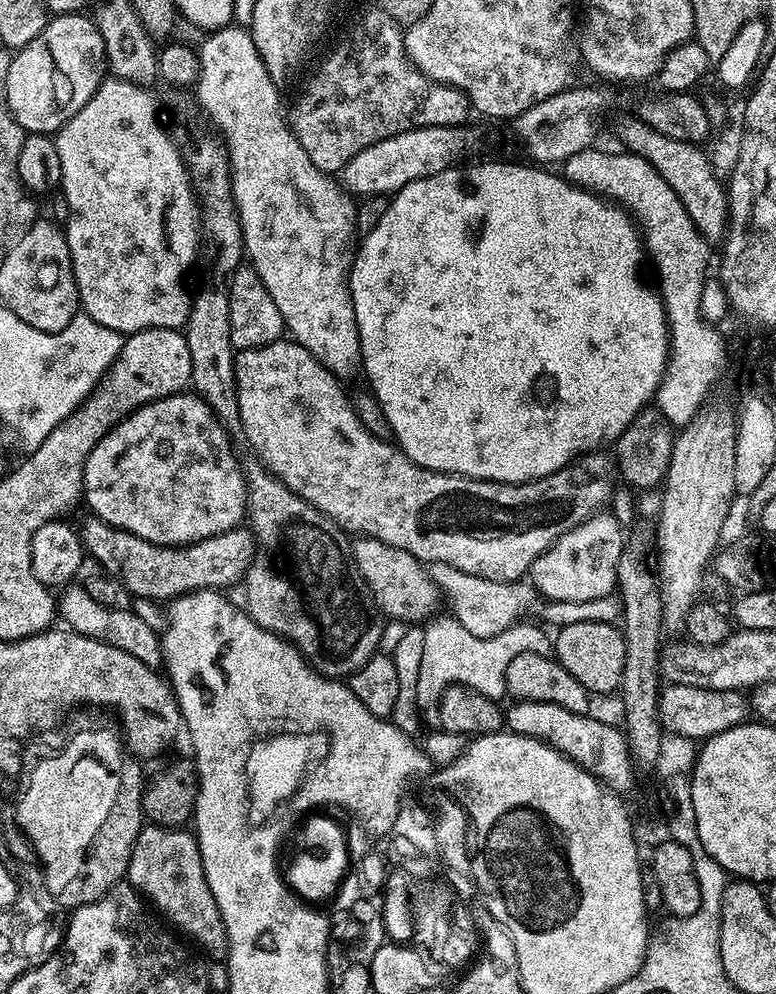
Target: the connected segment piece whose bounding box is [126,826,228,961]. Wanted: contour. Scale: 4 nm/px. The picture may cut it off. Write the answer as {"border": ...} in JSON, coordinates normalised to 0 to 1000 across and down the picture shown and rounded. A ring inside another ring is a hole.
{"border":[[[205,831],[182,832],[168,859],[162,885],[207,923],[216,922],[218,927],[215,926],[215,929],[223,935],[233,934],[268,961],[267,965],[269,967],[293,967],[294,941],[291,940],[291,928],[286,928],[281,907],[276,907],[276,899],[271,899],[271,887],[265,887],[265,875],[260,871],[260,859],[251,840],[246,836],[237,836],[242,835],[207,833]]]}

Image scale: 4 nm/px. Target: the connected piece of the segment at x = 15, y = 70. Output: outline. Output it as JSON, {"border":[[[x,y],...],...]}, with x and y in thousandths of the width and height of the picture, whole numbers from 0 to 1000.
{"border":[[[108,14],[90,16],[68,15],[62,24],[40,42],[15,56],[8,76],[8,99],[15,118],[36,135],[71,135],[126,91],[129,81],[137,76],[134,43],[126,34],[122,19]]]}

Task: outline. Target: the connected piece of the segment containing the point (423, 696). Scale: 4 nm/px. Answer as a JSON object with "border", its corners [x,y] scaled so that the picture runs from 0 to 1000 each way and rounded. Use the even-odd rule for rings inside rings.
{"border":[[[585,622],[567,623],[558,623],[546,632],[544,668],[539,679],[537,713],[543,725],[557,734],[567,732],[567,703],[581,688],[616,694],[616,698],[626,698],[626,702],[644,706],[652,700],[652,670],[657,670],[668,658],[711,660],[714,656],[713,641],[682,626],[647,634],[647,638],[637,638],[637,642],[616,642]]]}

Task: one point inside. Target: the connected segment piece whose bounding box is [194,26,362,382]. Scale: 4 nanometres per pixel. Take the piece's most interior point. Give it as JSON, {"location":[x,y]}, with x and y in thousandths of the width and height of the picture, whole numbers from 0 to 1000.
{"location":[384,225]}

